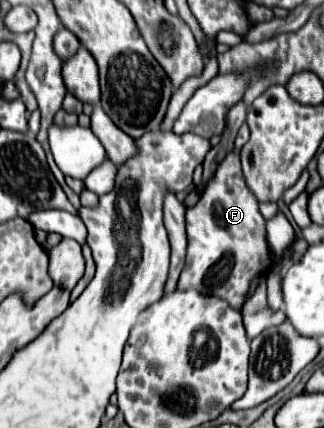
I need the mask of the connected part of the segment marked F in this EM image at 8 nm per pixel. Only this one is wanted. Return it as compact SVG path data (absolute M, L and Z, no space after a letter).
M227 154L219 164L199 202L193 208L187 208L185 224L187 260L177 280L177 290L197 288L197 292L223 298L233 304L233 308L241 310L251 282L271 270L273 258L267 242L265 218L259 212L257 198L245 184L239 156Z

